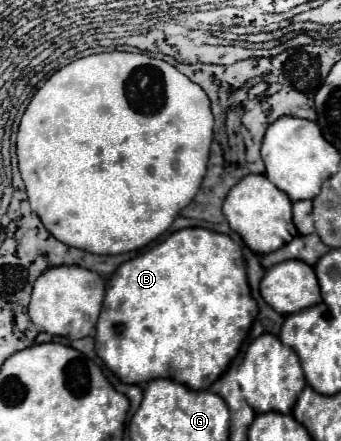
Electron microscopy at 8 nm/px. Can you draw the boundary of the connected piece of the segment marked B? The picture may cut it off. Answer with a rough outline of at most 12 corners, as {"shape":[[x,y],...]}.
{"shape":[[180,229],[108,279],[94,351],[200,391],[256,317],[240,245]]}

